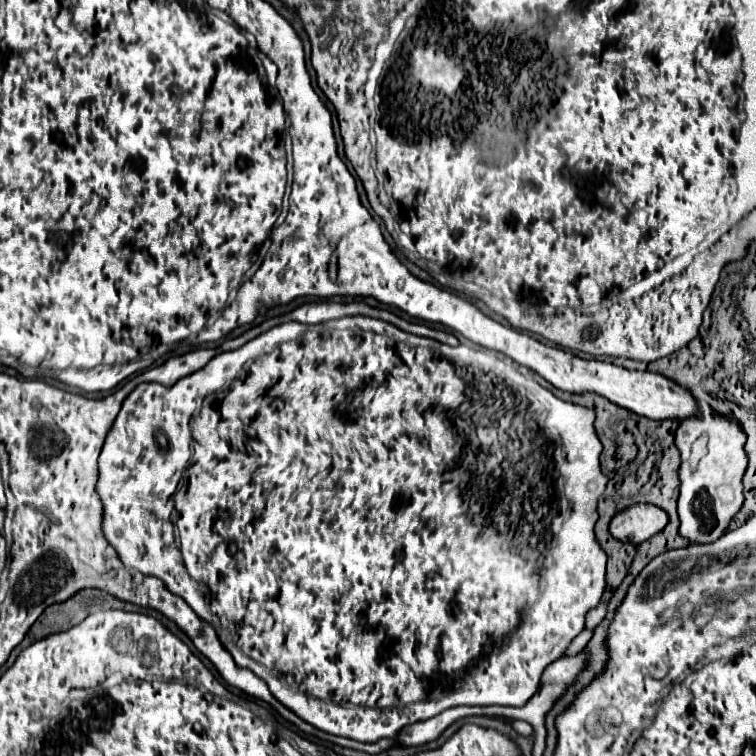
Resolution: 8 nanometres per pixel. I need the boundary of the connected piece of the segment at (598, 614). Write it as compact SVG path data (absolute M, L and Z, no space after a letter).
M600 603L597 607L587 613L585 628L593 630L606 617L606 606Z

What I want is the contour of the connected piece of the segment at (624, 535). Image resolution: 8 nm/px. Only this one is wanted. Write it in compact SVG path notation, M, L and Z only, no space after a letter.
M637 504L633 508L627 508L623 514L617 514L611 520L611 534L621 542L641 544L647 538L661 532L669 522L669 516L663 508L651 506L651 504Z

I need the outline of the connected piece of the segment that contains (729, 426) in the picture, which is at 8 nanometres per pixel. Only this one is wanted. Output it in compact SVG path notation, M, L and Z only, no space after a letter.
M725 416L689 418L679 424L675 444L681 450L681 496L679 496L679 536L691 544L711 544L721 538L733 516L743 506L743 474L747 454L743 450L745 434L741 426Z

